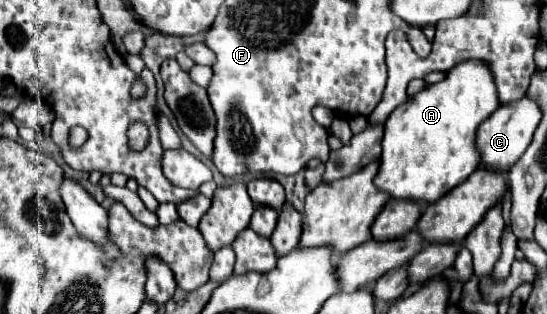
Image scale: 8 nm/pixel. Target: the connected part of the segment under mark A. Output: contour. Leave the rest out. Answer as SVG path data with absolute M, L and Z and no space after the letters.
M465 61L453 67L443 81L409 97L385 121L383 153L373 179L375 187L389 193L391 199L439 201L477 169L475 131L497 107L497 89L487 65L481 61Z

